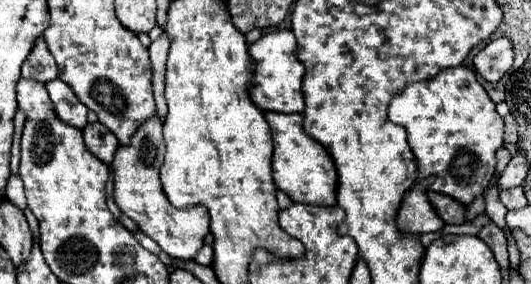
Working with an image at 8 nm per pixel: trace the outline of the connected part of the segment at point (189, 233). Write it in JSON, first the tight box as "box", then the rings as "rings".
{"box":[113,113,209,259],"rings":[[[155,113],[145,121],[137,133],[133,133],[129,145],[121,145],[113,157],[113,199],[117,207],[131,217],[139,229],[149,235],[167,255],[177,259],[193,259],[203,247],[203,239],[209,233],[209,215],[203,205],[177,209],[165,197],[159,181],[159,169],[163,165],[165,141],[163,141],[163,121]]]}

